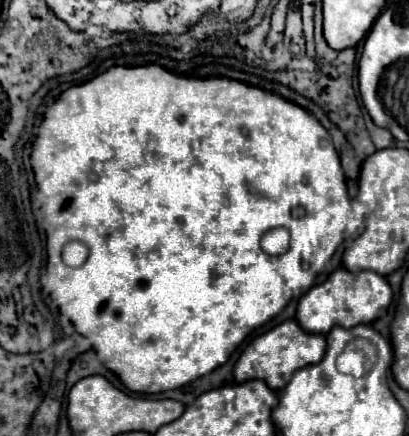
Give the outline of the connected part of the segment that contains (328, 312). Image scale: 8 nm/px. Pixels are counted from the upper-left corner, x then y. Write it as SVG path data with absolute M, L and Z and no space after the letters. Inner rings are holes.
M339 268L323 284L311 288L299 300L295 320L305 332L319 332L319 334L327 334L333 326L353 328L355 324L373 324L377 318L387 314L391 298L393 294L385 276L379 276L377 272L351 274L349 270Z

